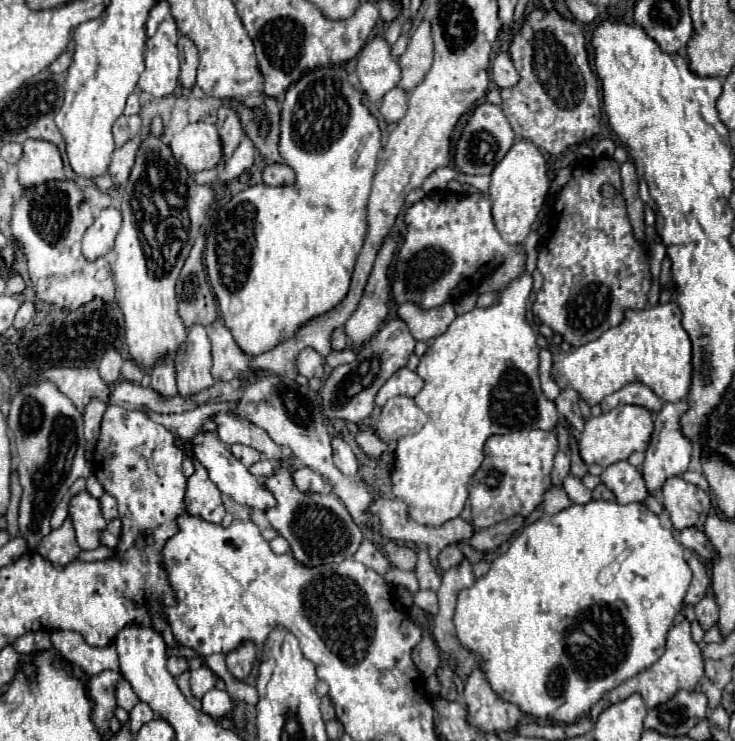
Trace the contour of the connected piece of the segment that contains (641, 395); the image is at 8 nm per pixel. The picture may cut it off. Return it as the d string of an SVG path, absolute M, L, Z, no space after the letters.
M631 382L627 386L623 386L619 392L607 396L601 402L601 410L609 412L617 404L637 404L637 406L645 406L651 412L659 412L663 406L663 400L659 396L655 396L655 392L651 388L647 388L643 382Z

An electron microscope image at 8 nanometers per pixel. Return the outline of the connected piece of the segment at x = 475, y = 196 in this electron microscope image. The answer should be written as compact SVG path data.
M433 192L407 210L405 224L407 234L397 254L395 282L391 286L399 304L413 300L423 308L435 308L445 302L455 302L471 294L479 280L508 256L505 247L509 242L497 232L491 202L481 192Z

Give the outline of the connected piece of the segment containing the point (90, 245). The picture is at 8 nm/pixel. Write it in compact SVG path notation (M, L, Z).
M117 208L101 210L83 236L83 256L87 260L97 260L105 256L113 248L119 228L121 228L121 212Z

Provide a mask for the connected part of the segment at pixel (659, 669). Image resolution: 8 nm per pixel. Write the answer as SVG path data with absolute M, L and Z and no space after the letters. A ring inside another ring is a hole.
M683 620L681 624L671 626L669 634L667 634L667 646L665 646L665 654L647 670L639 672L637 676L633 676L631 680L625 680L623 684L615 686L609 692L609 700L613 704L629 698L631 694L641 694L647 708L655 708L663 702L667 702L677 690L685 688L685 690L695 690L699 680L703 678L703 656L699 646L693 642L691 638L691 630L689 630L689 622Z

